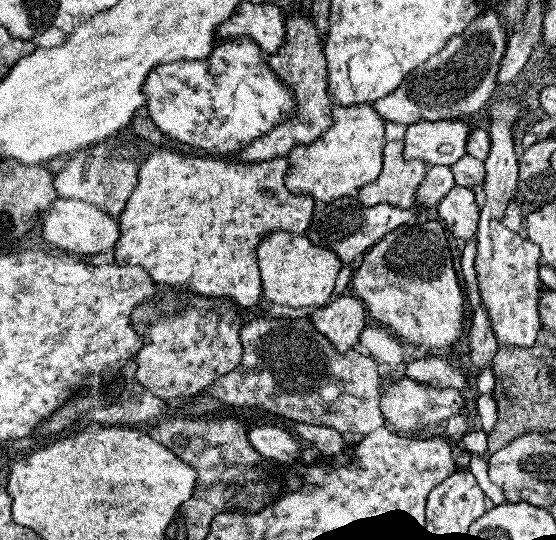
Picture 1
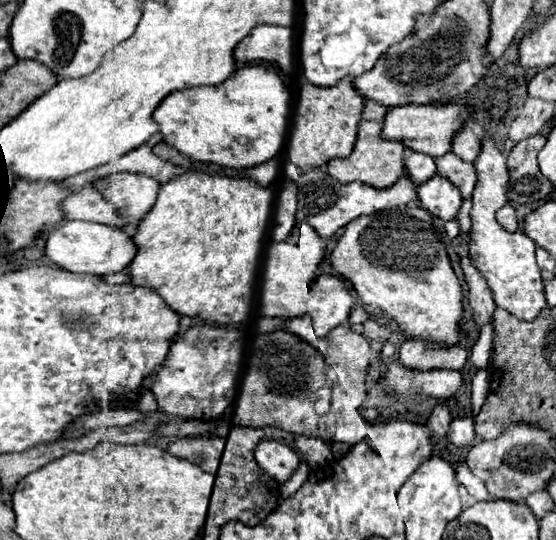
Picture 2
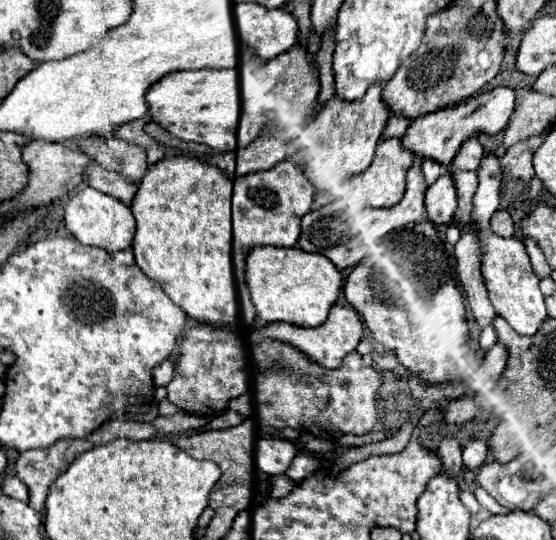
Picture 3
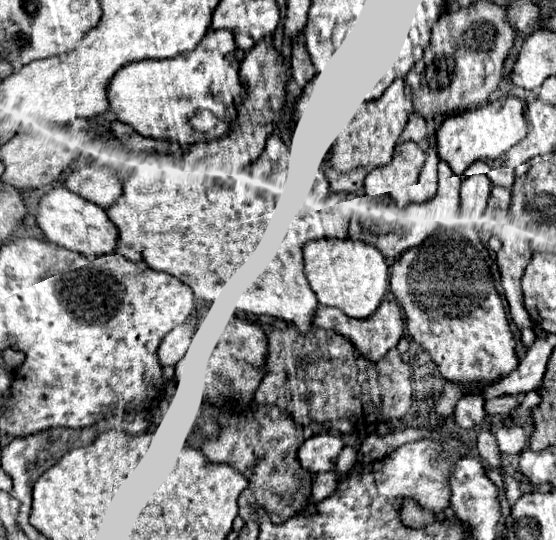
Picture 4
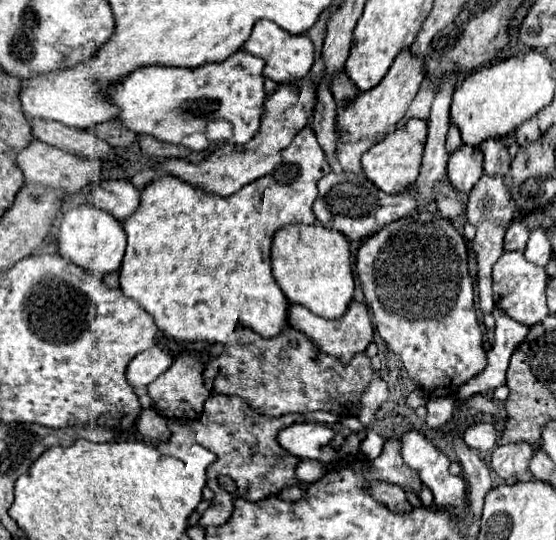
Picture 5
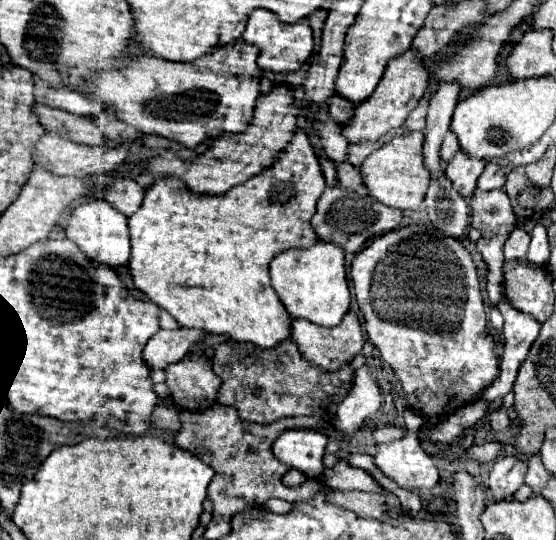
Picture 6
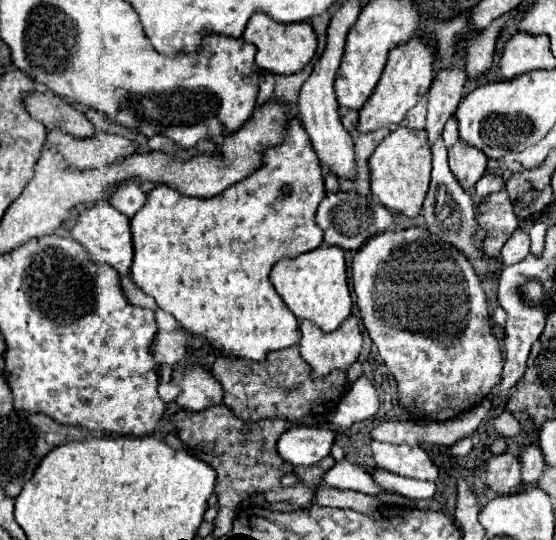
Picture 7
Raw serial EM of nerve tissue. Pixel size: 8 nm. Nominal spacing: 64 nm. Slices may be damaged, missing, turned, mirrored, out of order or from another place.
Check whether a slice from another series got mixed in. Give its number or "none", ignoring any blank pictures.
none

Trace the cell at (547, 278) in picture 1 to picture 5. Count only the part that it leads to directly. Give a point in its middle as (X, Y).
(538, 250)

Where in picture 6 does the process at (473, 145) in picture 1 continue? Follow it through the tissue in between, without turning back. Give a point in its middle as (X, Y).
(494, 177)

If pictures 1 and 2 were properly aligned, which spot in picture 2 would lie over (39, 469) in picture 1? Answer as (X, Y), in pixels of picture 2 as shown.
(44, 483)

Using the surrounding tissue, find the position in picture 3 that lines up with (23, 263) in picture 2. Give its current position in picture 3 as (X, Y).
(40, 234)

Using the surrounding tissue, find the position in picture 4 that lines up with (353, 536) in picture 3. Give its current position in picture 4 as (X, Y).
(385, 523)

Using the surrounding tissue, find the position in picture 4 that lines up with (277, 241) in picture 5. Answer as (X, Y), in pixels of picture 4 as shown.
(312, 256)

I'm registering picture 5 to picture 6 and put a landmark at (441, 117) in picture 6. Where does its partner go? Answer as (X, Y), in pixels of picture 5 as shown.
(445, 98)

